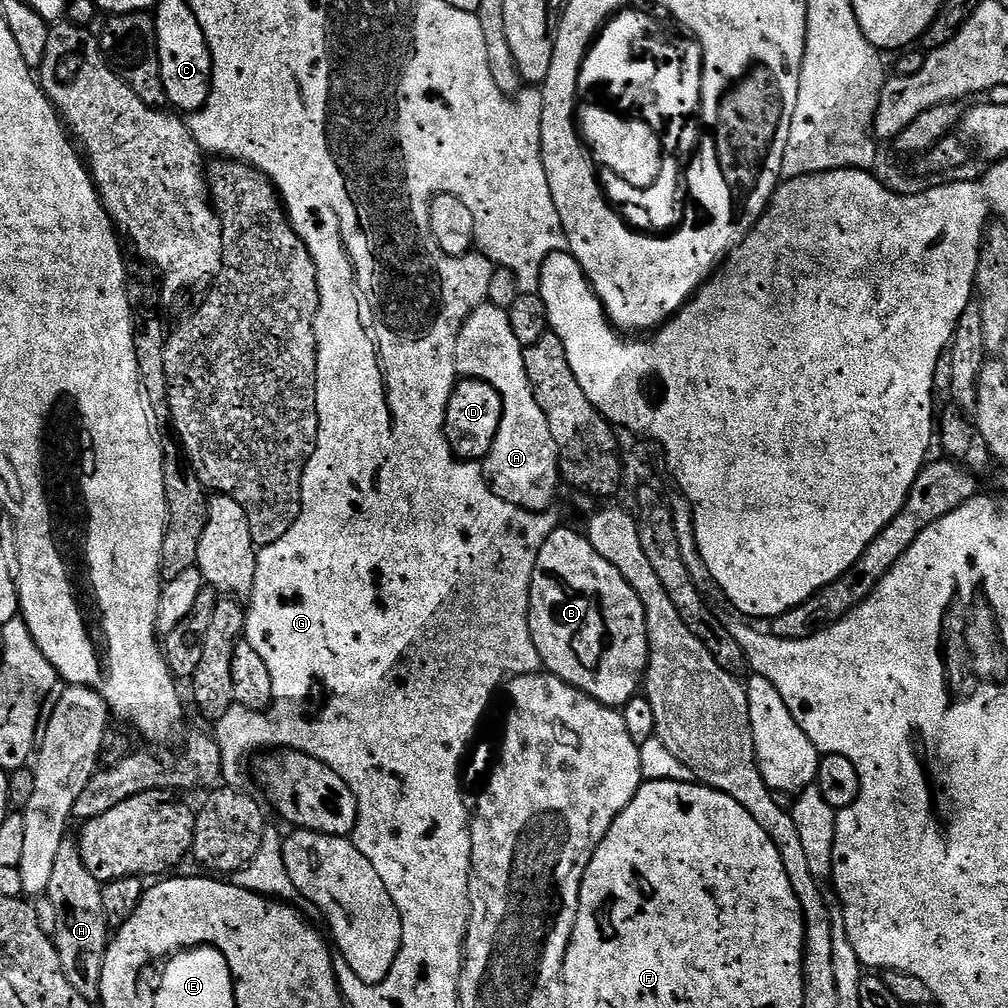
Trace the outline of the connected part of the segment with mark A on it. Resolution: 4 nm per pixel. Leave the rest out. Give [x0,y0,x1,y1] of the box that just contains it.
[456,302,562,512]

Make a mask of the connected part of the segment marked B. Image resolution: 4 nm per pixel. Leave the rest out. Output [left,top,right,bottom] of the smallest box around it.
[528,526,648,709]

